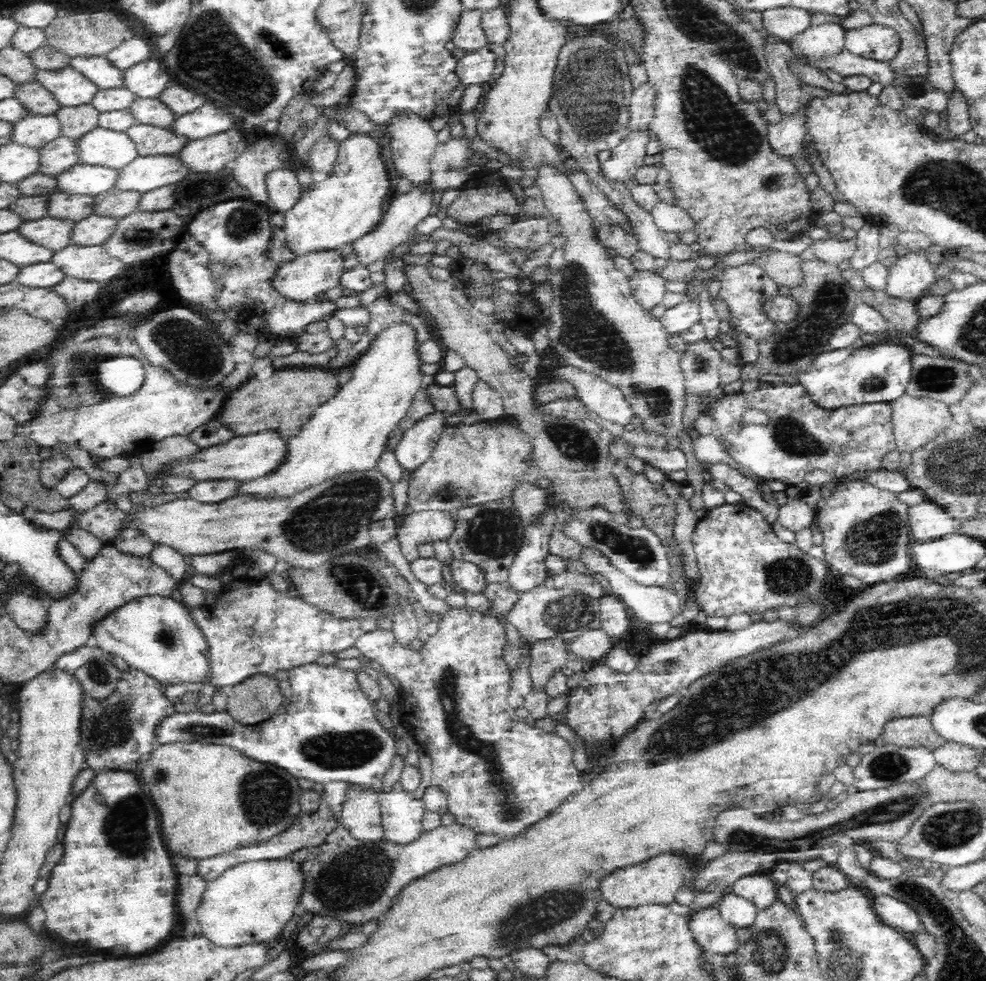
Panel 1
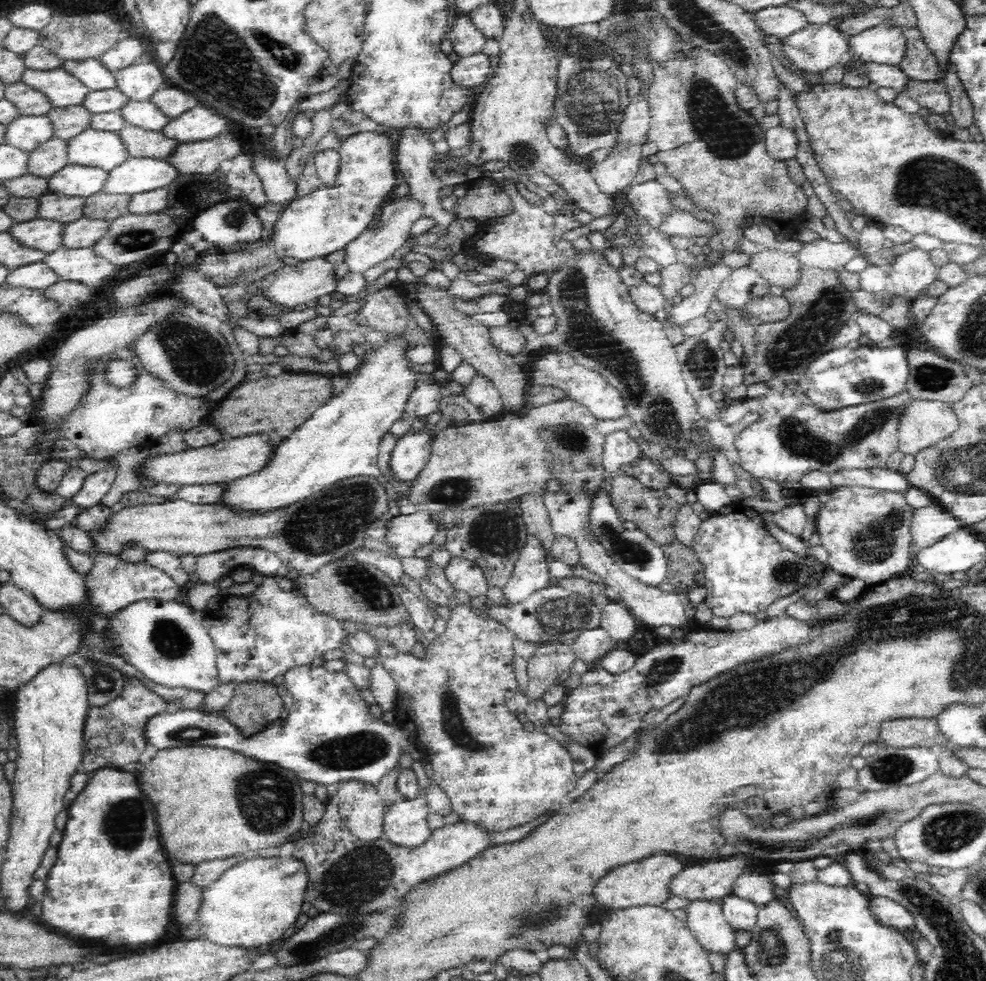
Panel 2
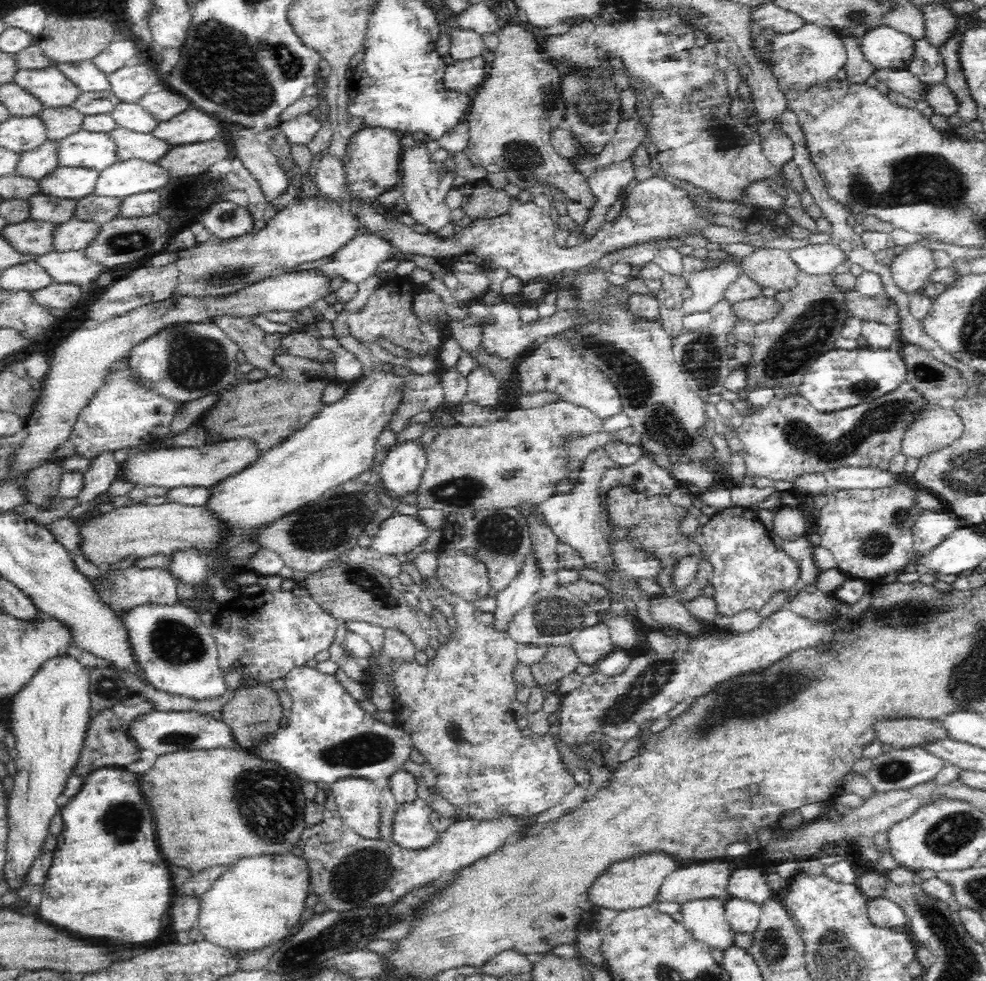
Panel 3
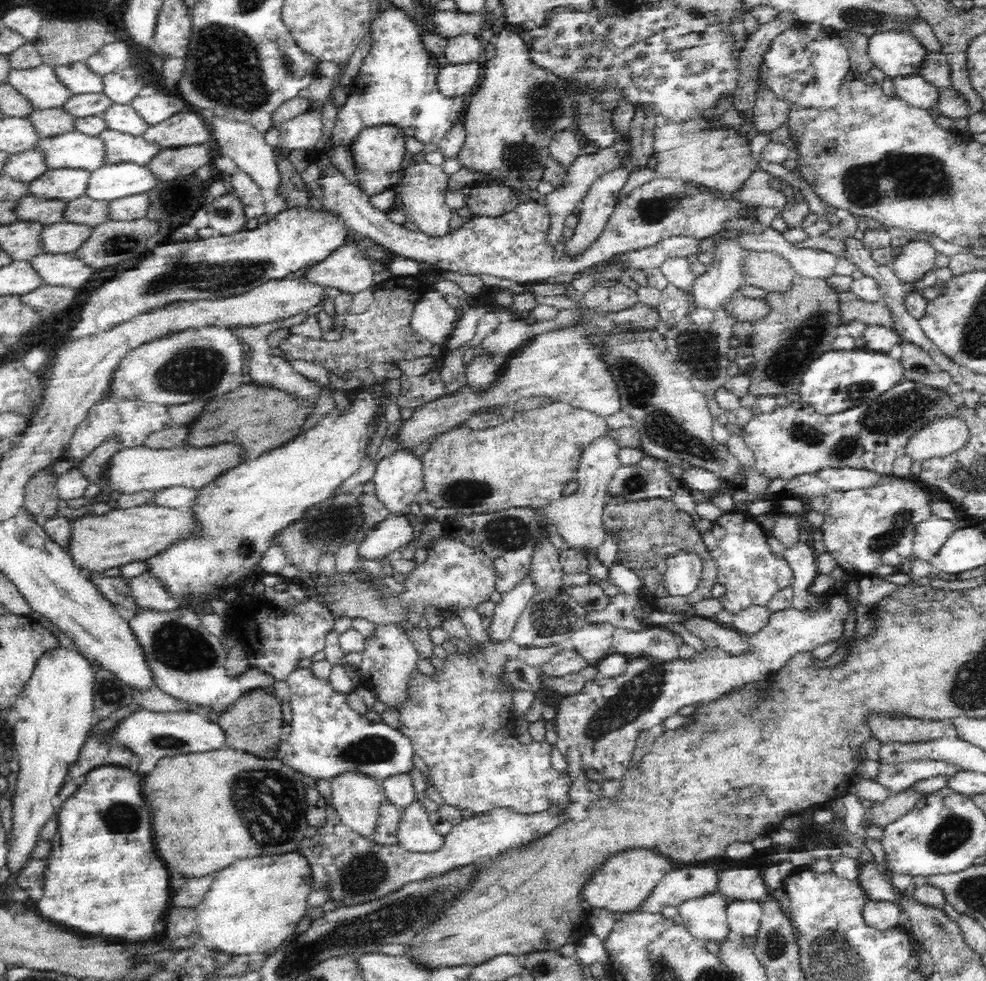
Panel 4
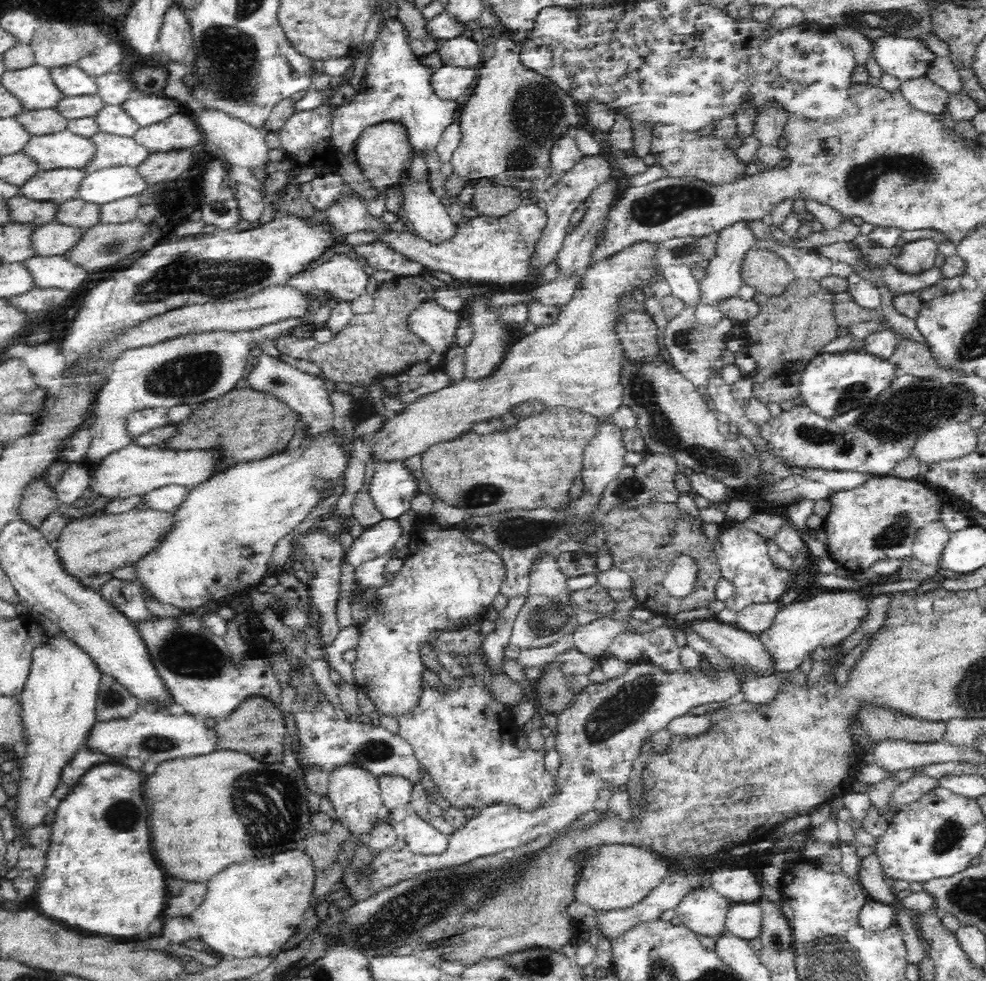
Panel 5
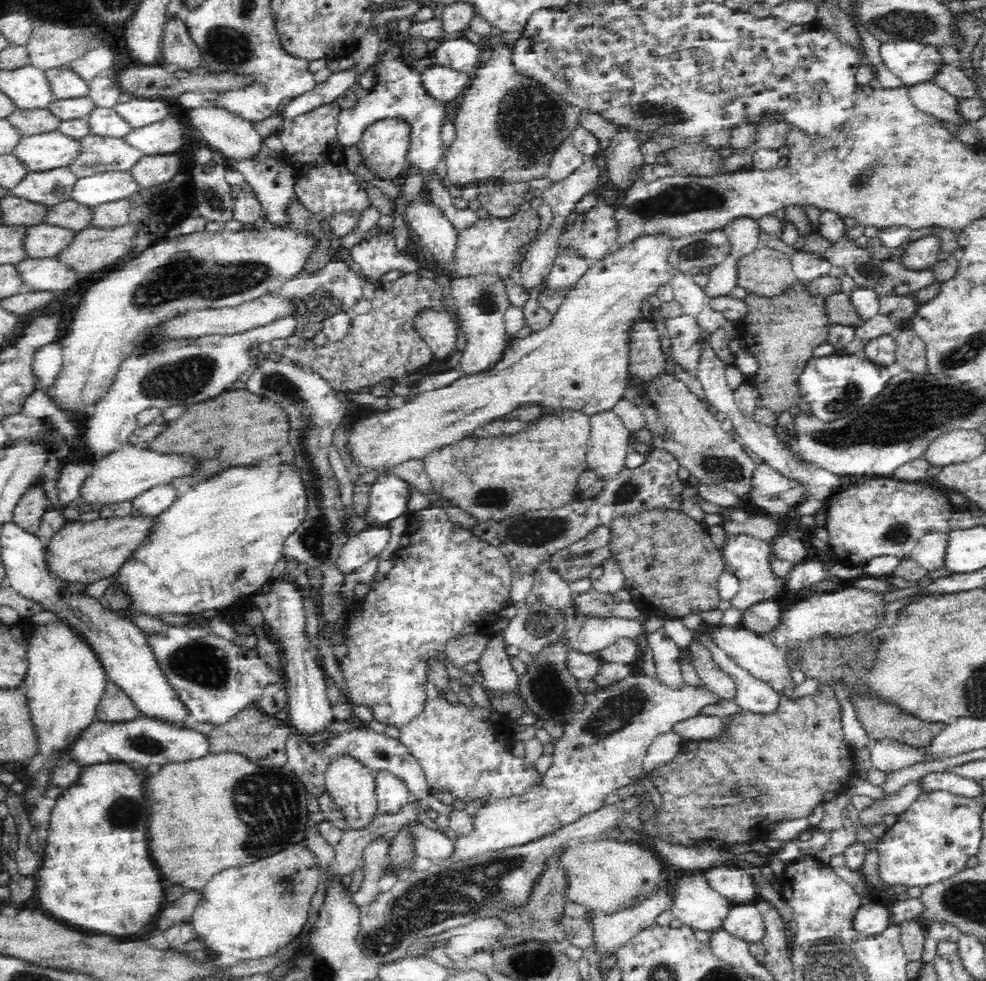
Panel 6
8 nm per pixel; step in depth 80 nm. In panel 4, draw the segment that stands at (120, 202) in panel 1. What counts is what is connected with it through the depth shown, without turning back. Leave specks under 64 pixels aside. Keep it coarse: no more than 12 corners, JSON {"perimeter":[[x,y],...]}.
{"perimeter":[[84,195],[68,202],[64,221],[98,226],[110,201]]}

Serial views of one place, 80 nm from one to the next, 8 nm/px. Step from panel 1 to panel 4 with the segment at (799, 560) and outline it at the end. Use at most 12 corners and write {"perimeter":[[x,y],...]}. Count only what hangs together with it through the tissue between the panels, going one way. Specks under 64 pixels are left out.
{"perimeter":[[747,512],[702,532],[724,611],[767,607],[791,585],[786,557]]}

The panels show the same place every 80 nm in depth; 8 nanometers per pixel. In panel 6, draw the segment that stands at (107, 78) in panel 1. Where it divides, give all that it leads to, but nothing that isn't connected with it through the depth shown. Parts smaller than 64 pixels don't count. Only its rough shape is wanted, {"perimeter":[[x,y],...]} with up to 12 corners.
{"perimeter":[[70,67],[46,75],[58,99],[90,94],[90,83]]}

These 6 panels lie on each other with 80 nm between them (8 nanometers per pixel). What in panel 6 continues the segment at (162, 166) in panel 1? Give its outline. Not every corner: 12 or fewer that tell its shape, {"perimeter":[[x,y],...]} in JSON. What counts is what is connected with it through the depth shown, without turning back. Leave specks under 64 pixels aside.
{"perimeter":[[132,171],[79,178],[72,199],[98,206],[140,190]]}

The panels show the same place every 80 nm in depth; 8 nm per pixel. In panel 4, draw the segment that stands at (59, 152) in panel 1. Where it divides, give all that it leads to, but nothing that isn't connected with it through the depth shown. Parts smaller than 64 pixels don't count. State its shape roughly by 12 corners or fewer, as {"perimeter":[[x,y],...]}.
{"perimeter":[[45,152],[10,155],[2,174],[30,183],[48,169]]}

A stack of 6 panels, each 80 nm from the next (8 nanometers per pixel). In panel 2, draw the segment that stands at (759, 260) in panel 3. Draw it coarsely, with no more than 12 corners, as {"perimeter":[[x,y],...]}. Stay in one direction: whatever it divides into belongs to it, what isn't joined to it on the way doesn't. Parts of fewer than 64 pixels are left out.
{"perimeter":[[760,249],[747,265],[774,286],[800,282],[800,259]]}

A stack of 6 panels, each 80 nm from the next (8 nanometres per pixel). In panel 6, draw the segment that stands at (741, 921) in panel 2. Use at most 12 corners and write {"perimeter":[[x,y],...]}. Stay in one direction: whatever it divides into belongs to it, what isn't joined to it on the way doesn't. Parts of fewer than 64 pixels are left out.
{"perimeter":[[733,903],[722,928],[748,944],[765,926],[752,903]]}

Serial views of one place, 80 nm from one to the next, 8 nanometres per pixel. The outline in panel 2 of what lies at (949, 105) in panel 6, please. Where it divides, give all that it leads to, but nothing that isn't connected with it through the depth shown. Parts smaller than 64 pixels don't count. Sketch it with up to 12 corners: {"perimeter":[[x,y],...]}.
{"perimeter":[[847,54],[844,73],[862,71],[872,82],[901,92],[909,79],[898,66]]}

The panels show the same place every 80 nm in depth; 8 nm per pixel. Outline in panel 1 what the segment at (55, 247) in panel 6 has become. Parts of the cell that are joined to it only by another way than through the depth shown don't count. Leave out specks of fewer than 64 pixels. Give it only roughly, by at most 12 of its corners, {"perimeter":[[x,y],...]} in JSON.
{"perimeter":[[92,213],[72,230],[72,243],[104,245],[118,217]]}

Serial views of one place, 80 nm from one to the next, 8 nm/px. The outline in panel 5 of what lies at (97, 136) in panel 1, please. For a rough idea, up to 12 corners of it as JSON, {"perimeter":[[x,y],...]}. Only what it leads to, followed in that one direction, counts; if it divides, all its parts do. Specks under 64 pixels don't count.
{"perimeter":[[70,129],[32,136],[23,149],[40,170],[86,169],[97,156],[90,137]]}

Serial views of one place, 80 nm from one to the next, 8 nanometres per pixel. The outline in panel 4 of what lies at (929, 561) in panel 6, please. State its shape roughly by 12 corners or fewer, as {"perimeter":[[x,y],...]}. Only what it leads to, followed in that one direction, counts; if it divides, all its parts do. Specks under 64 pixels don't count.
{"perimeter":[[932,515],[916,525],[914,558],[927,561],[955,531]]}

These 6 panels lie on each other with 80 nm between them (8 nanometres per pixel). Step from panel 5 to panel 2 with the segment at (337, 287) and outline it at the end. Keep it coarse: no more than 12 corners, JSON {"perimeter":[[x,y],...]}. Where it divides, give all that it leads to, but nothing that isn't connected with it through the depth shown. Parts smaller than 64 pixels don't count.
{"perimeter":[[407,194],[385,202],[373,227],[344,248],[350,272],[392,257],[424,218]]}

